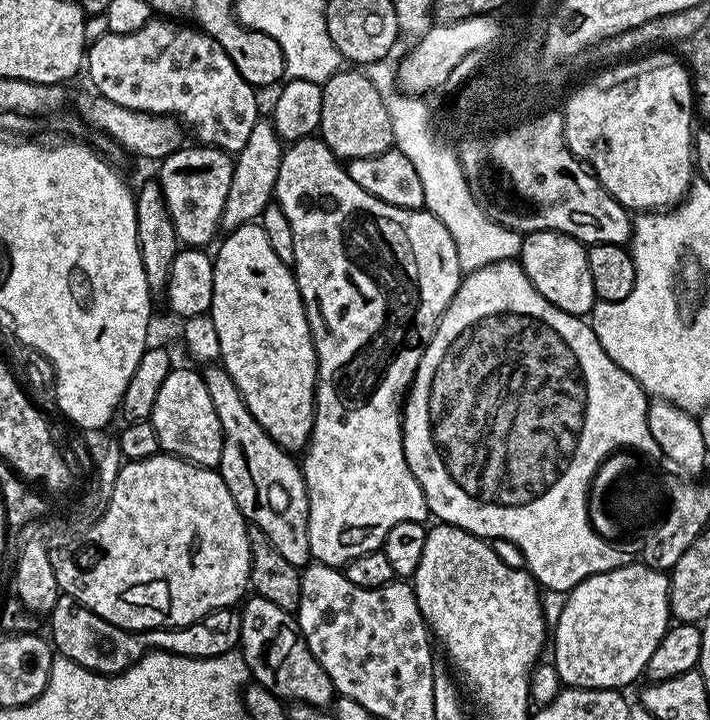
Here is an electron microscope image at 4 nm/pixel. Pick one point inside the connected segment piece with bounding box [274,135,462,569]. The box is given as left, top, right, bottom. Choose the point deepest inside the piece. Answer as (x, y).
(375, 279)

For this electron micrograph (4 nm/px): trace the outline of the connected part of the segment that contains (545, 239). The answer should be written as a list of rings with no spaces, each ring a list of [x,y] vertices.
[[[529,232],[523,237],[518,263],[524,267],[526,278],[534,282],[534,290],[558,310],[571,316],[587,317],[598,303],[594,281],[590,278],[588,249],[580,241],[561,232]]]

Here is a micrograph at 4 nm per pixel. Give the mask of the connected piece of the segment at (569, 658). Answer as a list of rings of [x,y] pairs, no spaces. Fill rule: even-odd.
[[[625,562],[621,568],[614,570],[606,570],[602,574],[594,574],[590,578],[586,578],[577,588],[573,588],[567,593],[567,600],[562,609],[562,616],[558,619],[554,627],[554,639],[550,644],[550,656],[554,661],[558,670],[558,678],[561,685],[569,688],[605,688],[624,690],[627,684],[635,682],[639,676],[645,675],[648,663],[650,662],[650,654],[654,654],[654,650],[658,650],[658,642],[662,642],[662,638],[667,634],[670,627],[670,613],[668,611],[668,582],[669,573],[659,568],[650,568],[643,562]]]

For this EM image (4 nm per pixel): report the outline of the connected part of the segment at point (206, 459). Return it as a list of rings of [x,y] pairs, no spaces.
[[[173,367],[172,372],[162,382],[158,399],[154,402],[151,417],[154,434],[158,434],[160,452],[189,460],[201,468],[215,469],[222,458],[224,431],[220,428],[218,414],[214,414],[214,402],[206,390],[206,382],[199,371]]]

